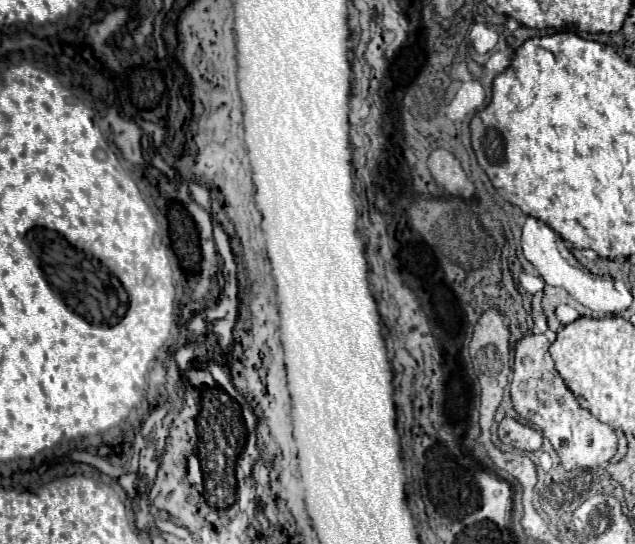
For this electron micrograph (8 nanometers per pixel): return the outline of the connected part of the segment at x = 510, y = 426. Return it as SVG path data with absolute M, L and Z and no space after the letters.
M504 418L500 422L498 436L500 436L502 444L512 446L516 450L524 450L524 452L534 452L534 450L540 450L540 446L542 446L542 432L536 428L530 428L514 418Z

